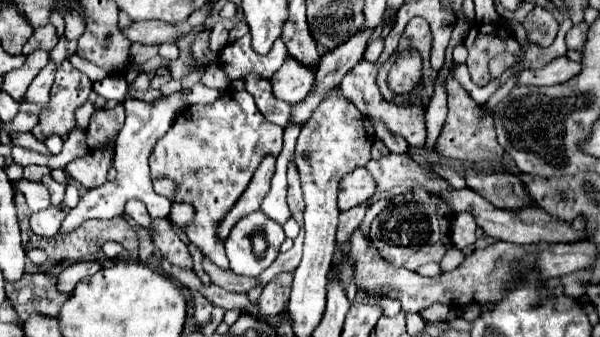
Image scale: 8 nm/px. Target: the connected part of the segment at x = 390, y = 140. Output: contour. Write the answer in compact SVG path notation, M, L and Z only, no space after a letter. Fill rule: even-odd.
M375 124L375 134L377 134L379 140L385 142L385 146L387 146L393 154L407 154L407 152L409 152L409 144L407 144L401 136L389 134L389 130L385 130L385 126Z

